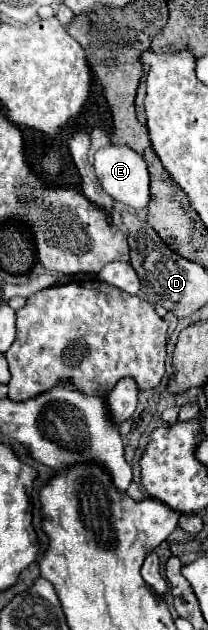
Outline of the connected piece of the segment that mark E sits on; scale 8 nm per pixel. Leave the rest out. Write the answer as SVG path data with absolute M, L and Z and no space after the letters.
M108 145L104 149L98 149L98 153L94 157L94 169L96 169L96 177L98 177L100 185L114 201L124 203L132 209L144 209L148 205L150 173L148 173L146 161L136 151L132 151L130 147L120 147L120 145Z

